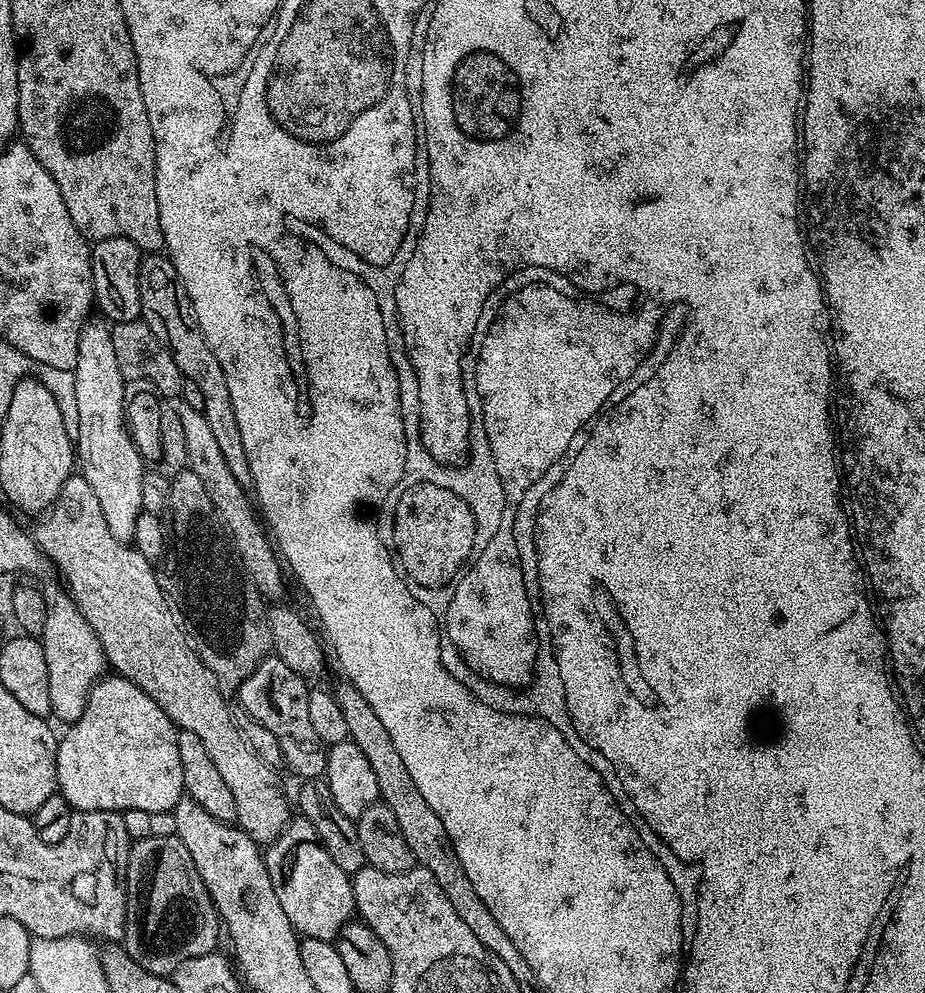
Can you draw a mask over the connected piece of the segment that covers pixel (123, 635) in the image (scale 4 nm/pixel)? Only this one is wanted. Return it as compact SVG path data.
M83 474L69 476L59 498L37 520L40 521L34 527L36 544L52 561L53 569L64 575L62 580L66 591L78 606L82 618L86 618L94 634L98 634L98 642L102 642L104 659L111 671L146 690L146 694L150 694L150 698L162 706L177 729L198 734L202 746L210 750L214 767L222 774L226 786L230 786L230 794L234 794L235 823L254 843L261 846L271 844L280 837L290 819L288 796L276 777L279 776L277 769L266 766L266 762L262 762L262 758L258 758L258 754L246 746L246 738L242 738L238 730L233 709L228 709L224 701L227 700L225 693L218 690L212 672L202 662L189 621L164 593L153 561L142 558L140 551L131 543L114 538L102 514L102 505L98 503L98 497Z

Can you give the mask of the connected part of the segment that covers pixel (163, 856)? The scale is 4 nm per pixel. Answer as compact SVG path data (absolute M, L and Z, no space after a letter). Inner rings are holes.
M176 835L137 840L129 847L126 891L128 905L122 946L128 956L150 974L171 977L172 971L186 962L186 958L198 958L217 951L220 936L222 940L220 915L206 890L206 882L202 882L202 874L198 874L198 866L194 866L194 858L190 858L190 850L182 846Z

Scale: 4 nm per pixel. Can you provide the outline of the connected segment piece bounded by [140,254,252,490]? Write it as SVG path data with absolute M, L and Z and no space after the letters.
M148 254L140 261L140 293L142 294L142 310L140 319L150 330L154 330L154 338L162 342L170 350L174 362L178 362L178 370L185 380L194 382L198 390L202 390L204 417L210 425L210 431L218 446L222 449L222 458L226 458L226 466L230 466L230 474L238 478L244 489L252 488L250 461L246 459L246 449L242 443L242 433L238 431L238 418L234 418L234 402L230 402L230 389L226 386L226 374L222 366L218 366L218 358L210 350L206 338L192 312L192 303L182 286L182 278L178 278L178 270L174 270L171 259L164 254Z

